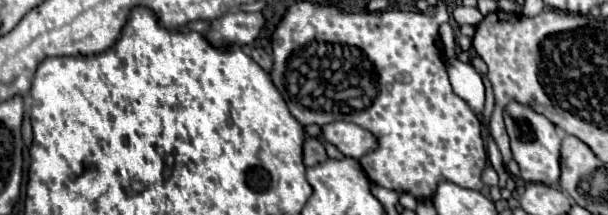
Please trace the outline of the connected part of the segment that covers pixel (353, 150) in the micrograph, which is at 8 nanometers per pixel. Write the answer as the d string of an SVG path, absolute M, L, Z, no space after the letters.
M330 122L322 126L324 138L332 142L344 156L362 158L370 154L370 150L378 148L378 140L368 130L362 130L362 126L352 122Z

